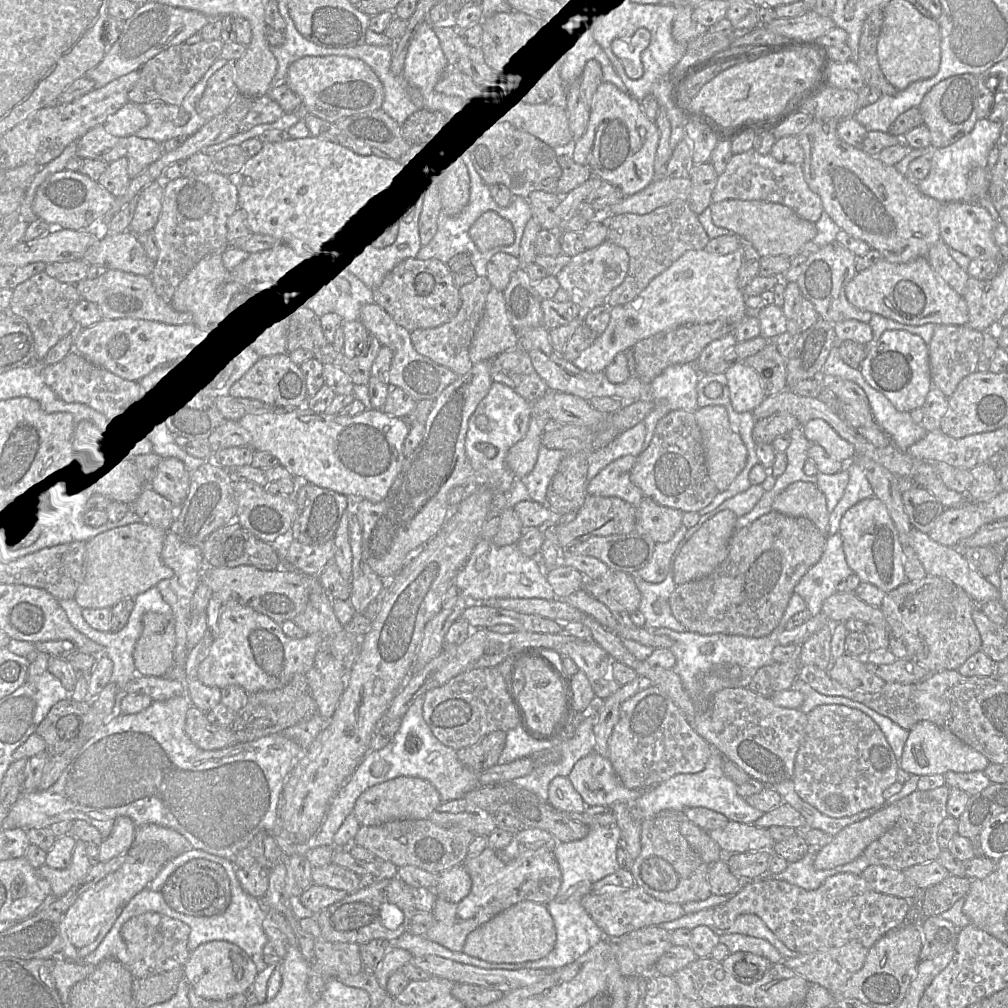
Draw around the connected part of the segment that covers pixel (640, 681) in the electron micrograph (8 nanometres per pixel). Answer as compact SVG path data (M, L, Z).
M637 676L632 682L620 688L605 700L599 700L597 707L597 723L593 728L594 752L608 758L609 741L615 725L620 718L620 707L623 702L635 694L651 687L652 681L643 676Z

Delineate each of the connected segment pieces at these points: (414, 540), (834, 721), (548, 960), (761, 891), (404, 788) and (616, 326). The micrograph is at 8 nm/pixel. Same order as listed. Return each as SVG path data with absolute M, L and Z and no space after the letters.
M481 361L452 384L434 400L434 406L426 420L425 432L419 445L407 455L402 468L389 492L381 502L362 499L355 504L355 513L362 526L362 553L371 569L382 579L393 578L413 556L412 551L427 543L438 534L454 507L448 503L448 493L455 486L474 487L476 473L466 455L466 435L469 419L481 400L488 394L493 379L489 361Z
M840 704L821 705L806 715L805 734L794 763L793 782L798 795L833 818L885 806L883 793L897 781L899 764L875 721L860 710Z
M594 824L589 826L588 835L580 840L558 842L553 850L560 867L562 882L555 898L546 904L556 929L556 943L551 952L545 957L519 963L493 963L469 956L463 951L454 952L440 944L429 940L425 935L414 935L405 931L392 944L407 950L412 956L436 955L463 964L474 965L486 969L520 970L545 969L555 970L568 965L586 953L596 943L604 938L604 933L595 924L590 915L581 905L583 896L592 891L594 883L617 871L620 867L617 862L617 849L620 846L620 829L617 824L611 827Z
M849 872L827 878L816 890L805 890L783 880L753 879L731 899L713 907L719 929L730 928L737 917L754 914L792 951L799 954L828 950L858 942L870 949L891 930L900 927L910 909L910 901L875 891L863 878Z
M402 776L364 791L356 800L353 813L361 826L374 826L398 819L427 819L441 803L438 791L430 782L418 777Z
M705 249L687 251L631 302L611 307L607 328L573 364L589 373L604 372L618 353L632 349L639 340L657 333L736 315L747 317L746 296L738 286L741 263L741 249L726 255L710 253Z

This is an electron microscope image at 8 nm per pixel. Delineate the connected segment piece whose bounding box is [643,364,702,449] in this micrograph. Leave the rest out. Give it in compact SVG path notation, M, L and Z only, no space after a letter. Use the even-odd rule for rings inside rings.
M676 364L653 380L648 398L654 402L654 409L643 420L646 426L643 449L651 443L657 423L668 413L675 410L696 412L699 408L697 383L701 374L695 364Z

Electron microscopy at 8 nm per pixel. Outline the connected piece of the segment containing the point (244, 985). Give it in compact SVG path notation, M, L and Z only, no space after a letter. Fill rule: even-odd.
M209 941L191 951L183 973L198 996L209 1000L226 1000L246 993L258 971L252 959L239 946L228 941Z

